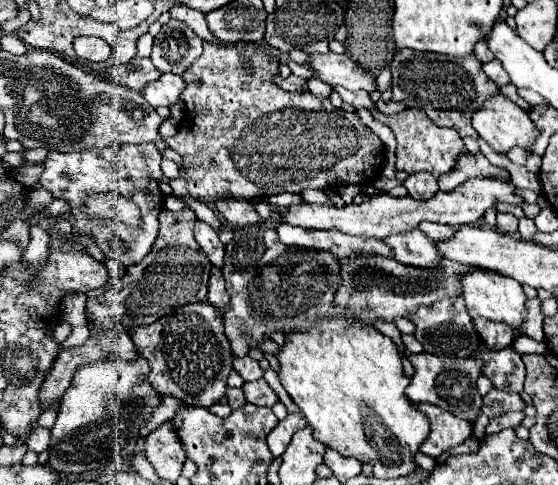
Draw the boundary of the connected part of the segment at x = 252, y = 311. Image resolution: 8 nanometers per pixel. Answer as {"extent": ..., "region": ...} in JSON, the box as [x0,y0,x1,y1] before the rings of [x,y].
{"extent":[222,224,344,358],"region":[[[254,224],[234,230],[232,242],[226,244],[222,274],[226,278],[226,290],[230,294],[230,304],[226,306],[224,312],[224,326],[226,326],[226,336],[232,344],[234,358],[244,358],[252,342],[264,342],[276,330],[284,334],[292,330],[304,330],[310,328],[320,314],[344,312],[334,304],[336,288],[340,286],[340,262],[330,252],[284,246],[278,240],[276,230],[266,228],[264,224]]]}

